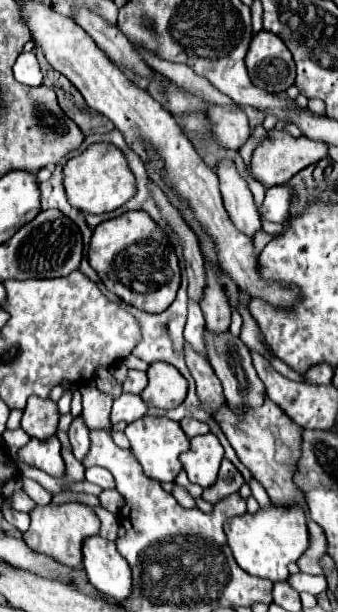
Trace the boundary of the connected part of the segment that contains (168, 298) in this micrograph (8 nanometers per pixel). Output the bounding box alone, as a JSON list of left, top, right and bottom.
[89,210,181,312]

